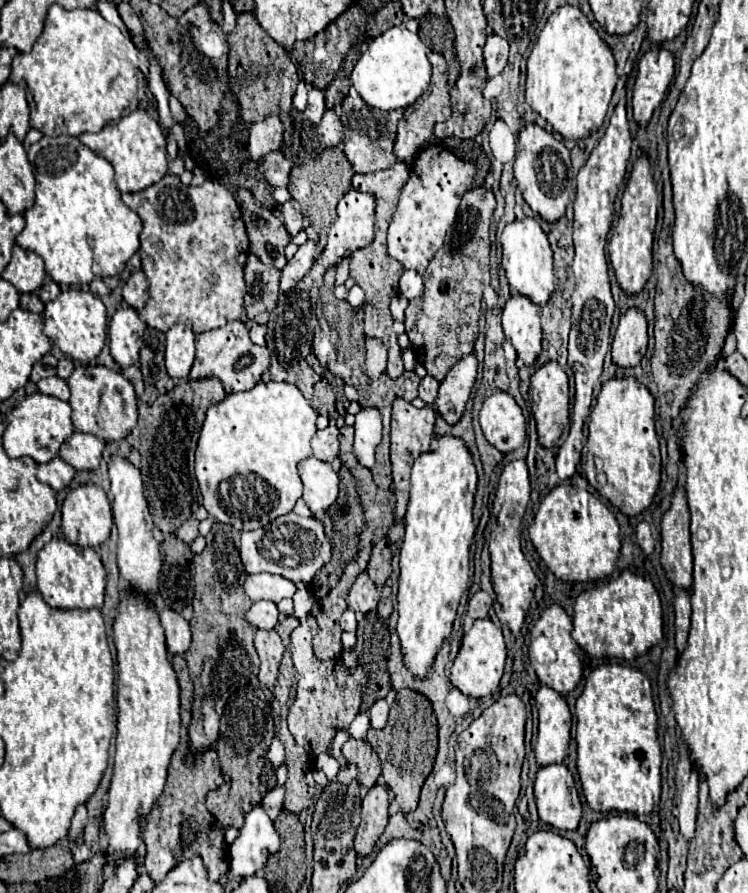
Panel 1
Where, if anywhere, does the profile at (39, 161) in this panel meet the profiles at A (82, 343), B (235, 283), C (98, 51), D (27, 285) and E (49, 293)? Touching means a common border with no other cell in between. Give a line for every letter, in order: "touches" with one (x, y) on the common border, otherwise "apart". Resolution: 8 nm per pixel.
A: touches (71, 287)
B: touches (137, 215)
C: touches (60, 135)
D: touches (34, 253)
E: touches (56, 283)

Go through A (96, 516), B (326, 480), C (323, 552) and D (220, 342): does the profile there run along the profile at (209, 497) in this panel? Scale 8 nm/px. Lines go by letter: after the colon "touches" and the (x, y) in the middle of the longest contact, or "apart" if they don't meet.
A: apart
B: touches (299, 475)
C: touches (267, 524)
D: touches (245, 390)

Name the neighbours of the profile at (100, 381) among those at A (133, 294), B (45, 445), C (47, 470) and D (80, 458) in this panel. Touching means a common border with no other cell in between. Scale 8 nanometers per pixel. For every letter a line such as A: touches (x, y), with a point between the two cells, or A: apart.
A: apart
B: touches (70, 416)
C: apart
D: touches (91, 435)

